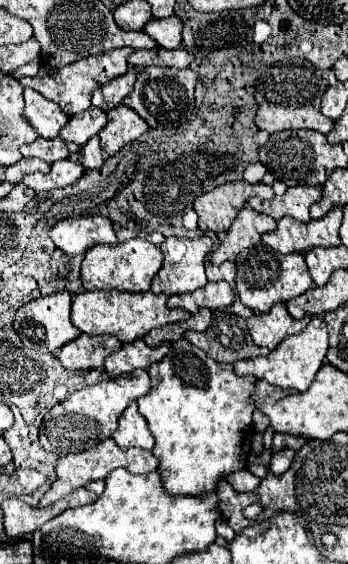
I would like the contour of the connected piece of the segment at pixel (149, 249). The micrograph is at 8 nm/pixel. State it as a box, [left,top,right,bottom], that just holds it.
[80,239,164,291]

